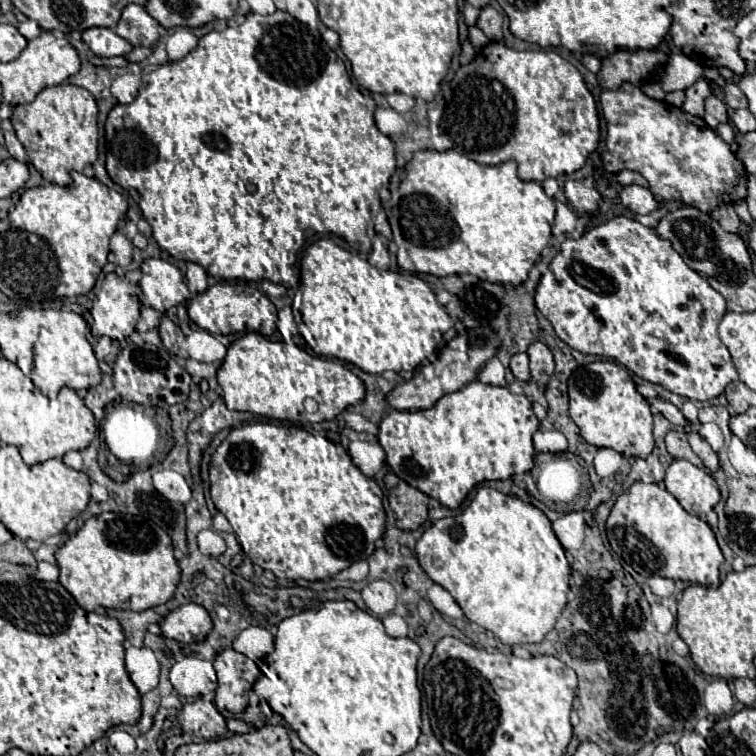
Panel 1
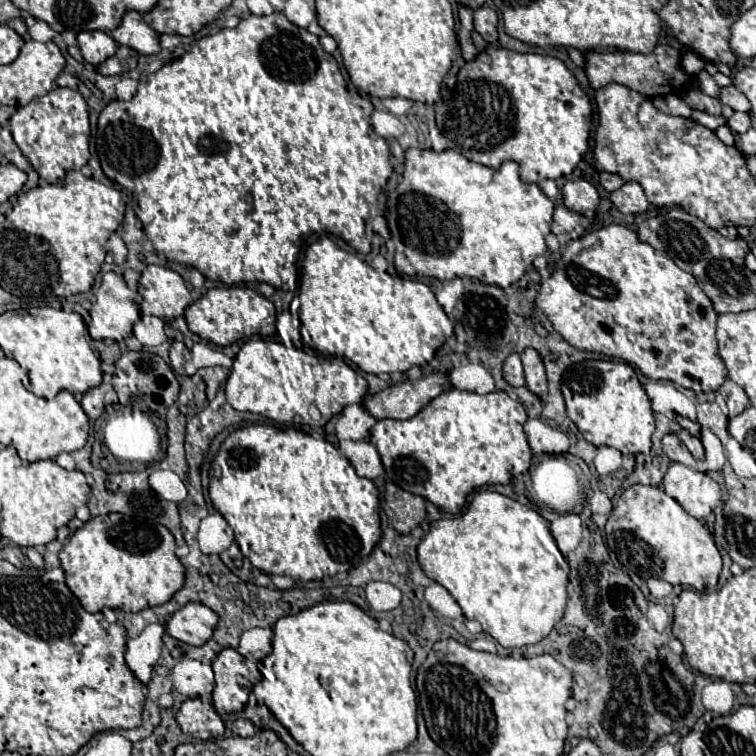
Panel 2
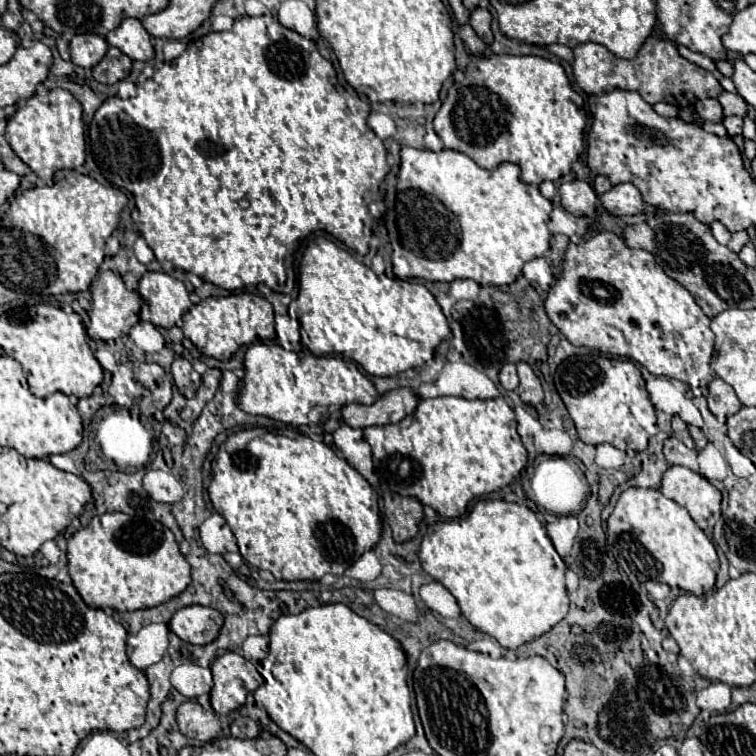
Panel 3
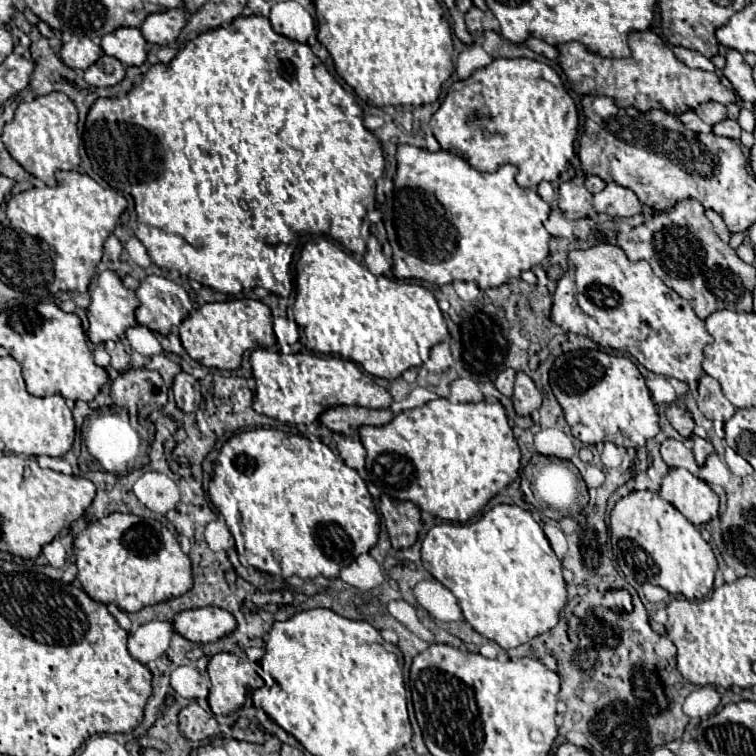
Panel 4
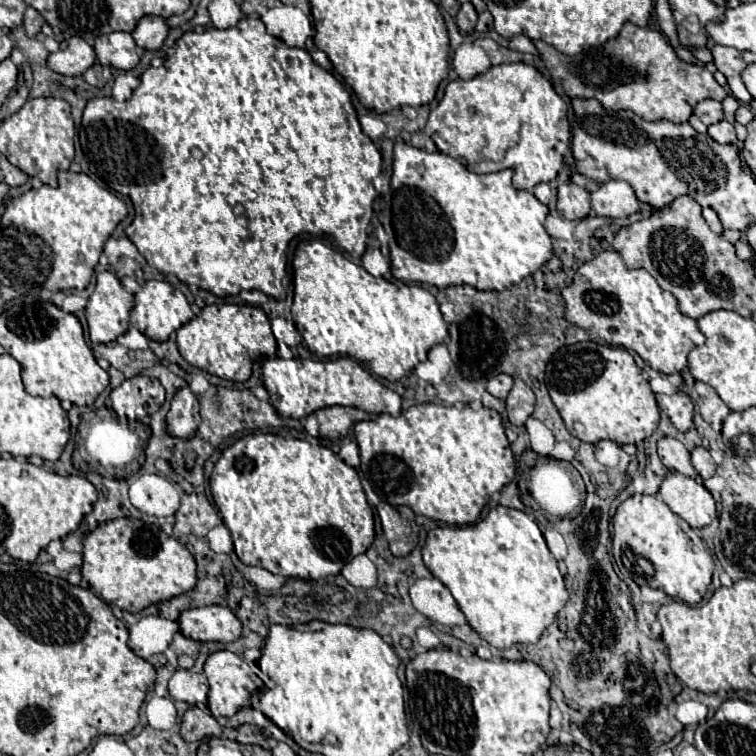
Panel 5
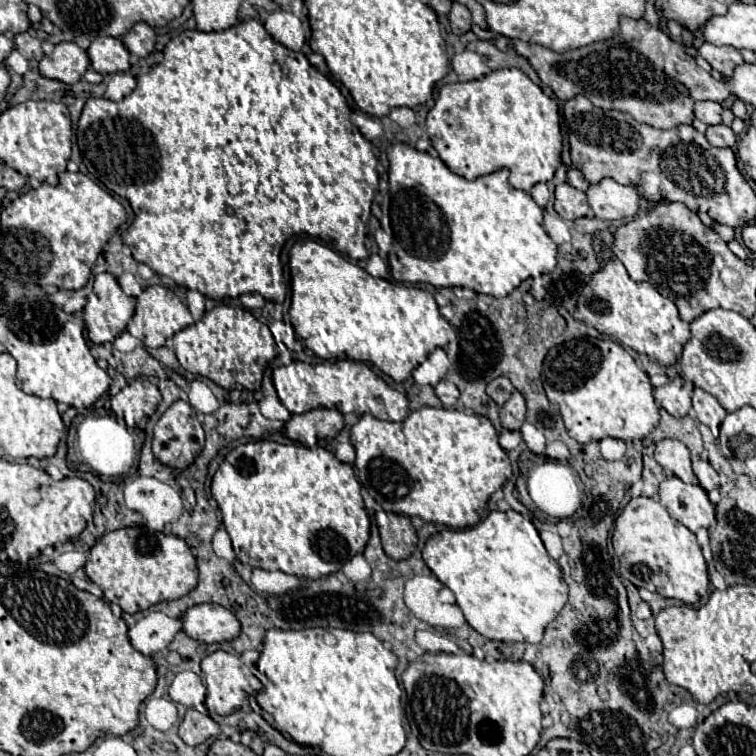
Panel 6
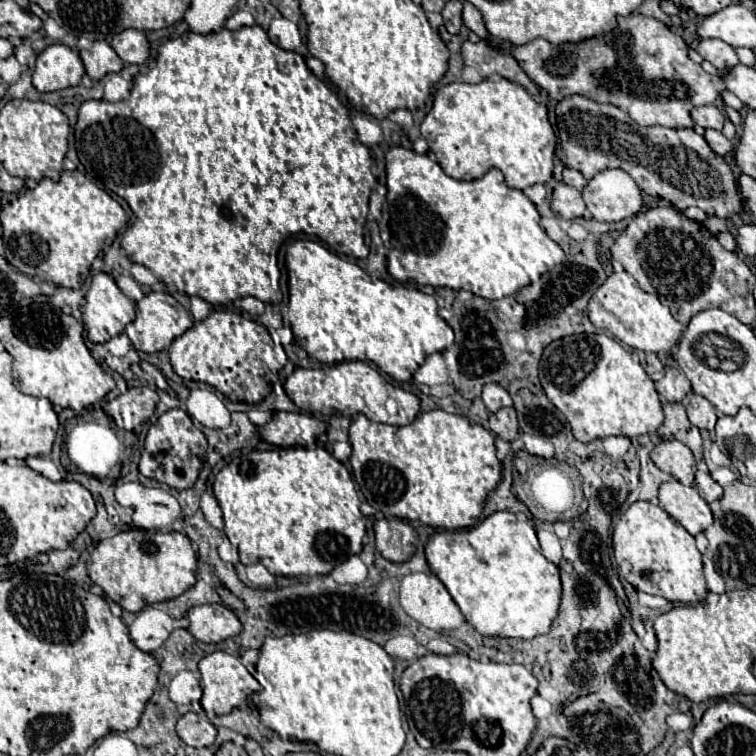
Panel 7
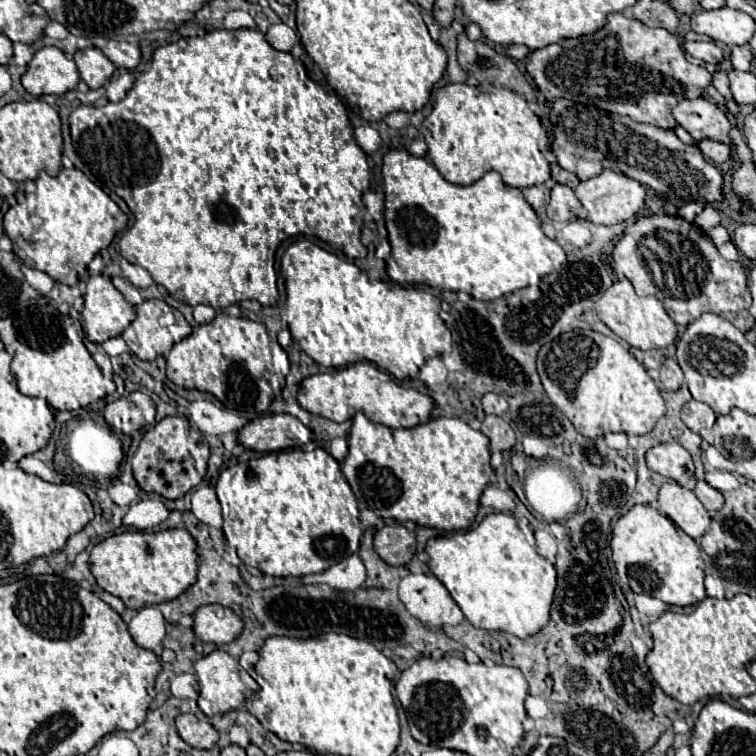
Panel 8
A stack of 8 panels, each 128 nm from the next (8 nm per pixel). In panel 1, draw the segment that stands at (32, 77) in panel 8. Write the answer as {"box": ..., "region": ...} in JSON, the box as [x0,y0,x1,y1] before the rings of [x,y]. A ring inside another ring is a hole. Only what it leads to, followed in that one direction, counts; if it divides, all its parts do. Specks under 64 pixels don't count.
{"box":[82,28,132,58],"region":[[[88,28],[82,34],[82,40],[88,44],[88,48],[104,58],[110,56],[126,56],[132,52],[132,44],[124,38],[120,38],[112,28]]]}

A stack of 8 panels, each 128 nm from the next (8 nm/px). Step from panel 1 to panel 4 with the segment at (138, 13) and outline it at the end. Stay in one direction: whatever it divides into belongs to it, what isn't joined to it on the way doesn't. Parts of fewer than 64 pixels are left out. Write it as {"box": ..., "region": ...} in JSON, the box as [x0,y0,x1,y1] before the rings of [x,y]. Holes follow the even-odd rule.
{"box":[100,28,146,66],"region":[[[118,28],[100,42],[104,54],[118,58],[124,66],[142,66],[146,62],[146,40],[138,28]]]}

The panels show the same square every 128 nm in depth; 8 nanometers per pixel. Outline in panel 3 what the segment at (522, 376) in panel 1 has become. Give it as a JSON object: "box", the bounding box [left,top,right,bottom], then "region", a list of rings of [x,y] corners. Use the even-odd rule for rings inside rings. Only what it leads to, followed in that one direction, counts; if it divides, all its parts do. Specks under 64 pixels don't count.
{"box":[500,362,520,390],"region":[[[508,362],[508,364],[502,366],[502,370],[500,370],[500,384],[502,384],[502,388],[506,388],[506,390],[516,390],[516,388],[518,388],[520,380],[518,380],[516,364],[514,364],[514,362]]]}

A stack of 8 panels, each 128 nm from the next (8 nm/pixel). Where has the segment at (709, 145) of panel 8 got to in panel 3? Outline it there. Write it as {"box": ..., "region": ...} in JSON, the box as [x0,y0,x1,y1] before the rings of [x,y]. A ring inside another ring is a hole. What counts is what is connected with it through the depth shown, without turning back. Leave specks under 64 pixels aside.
{"box":[722,116,742,136],"region":[[[730,116],[730,118],[724,118],[722,120],[722,124],[726,126],[726,130],[728,130],[728,134],[730,136],[736,136],[736,134],[742,134],[742,118],[740,116]]]}

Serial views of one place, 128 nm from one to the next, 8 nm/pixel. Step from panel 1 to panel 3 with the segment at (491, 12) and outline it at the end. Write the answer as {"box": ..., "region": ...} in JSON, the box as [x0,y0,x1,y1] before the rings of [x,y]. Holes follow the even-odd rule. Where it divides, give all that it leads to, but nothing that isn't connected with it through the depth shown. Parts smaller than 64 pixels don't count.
{"box":[470,8,494,46],"region":[[[476,8],[470,14],[470,26],[476,30],[476,34],[484,40],[486,46],[490,46],[492,40],[494,40],[494,34],[492,34],[490,24],[492,24],[492,14],[486,8]]]}

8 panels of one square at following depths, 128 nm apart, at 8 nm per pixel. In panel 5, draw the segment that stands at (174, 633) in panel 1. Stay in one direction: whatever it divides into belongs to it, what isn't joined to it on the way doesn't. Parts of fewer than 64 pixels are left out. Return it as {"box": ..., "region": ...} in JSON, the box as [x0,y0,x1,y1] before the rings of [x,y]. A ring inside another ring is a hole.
{"box":[178,606,242,642],"region":[[[204,606],[186,610],[178,618],[180,632],[198,642],[234,642],[240,638],[242,624],[224,606]]]}

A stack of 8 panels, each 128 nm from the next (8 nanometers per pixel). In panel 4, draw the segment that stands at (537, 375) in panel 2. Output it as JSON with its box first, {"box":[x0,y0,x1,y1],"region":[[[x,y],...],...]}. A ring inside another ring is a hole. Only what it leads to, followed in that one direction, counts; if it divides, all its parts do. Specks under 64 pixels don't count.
{"box":[512,372,542,416],"region":[[[516,372],[512,402],[514,402],[516,414],[520,414],[520,416],[530,416],[542,404],[542,394],[538,392],[532,378],[528,374],[524,374],[524,372]]]}

